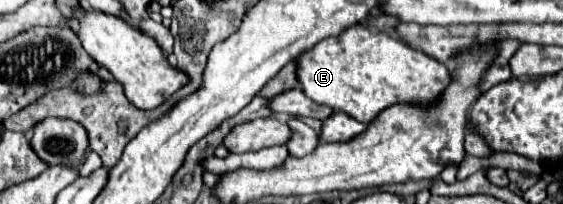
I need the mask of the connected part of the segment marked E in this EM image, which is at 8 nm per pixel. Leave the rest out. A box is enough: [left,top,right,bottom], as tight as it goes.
[297,23,449,123]

